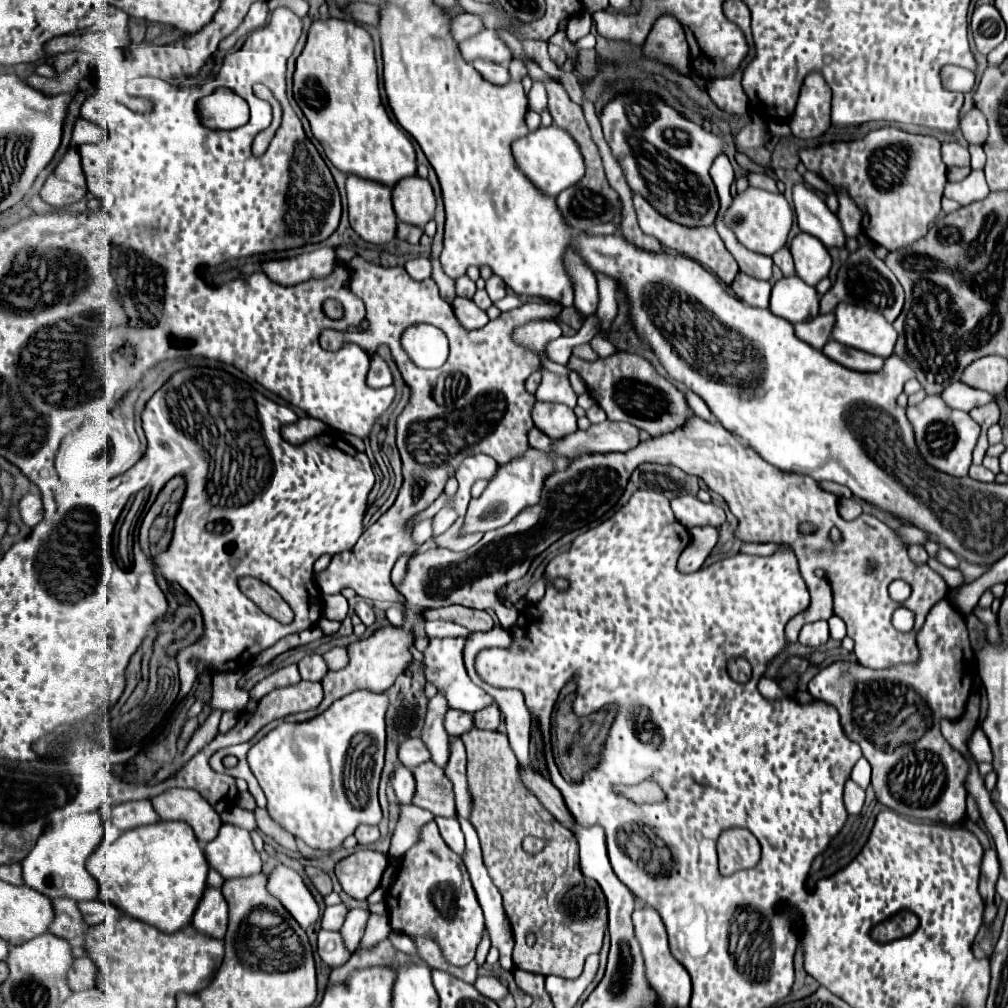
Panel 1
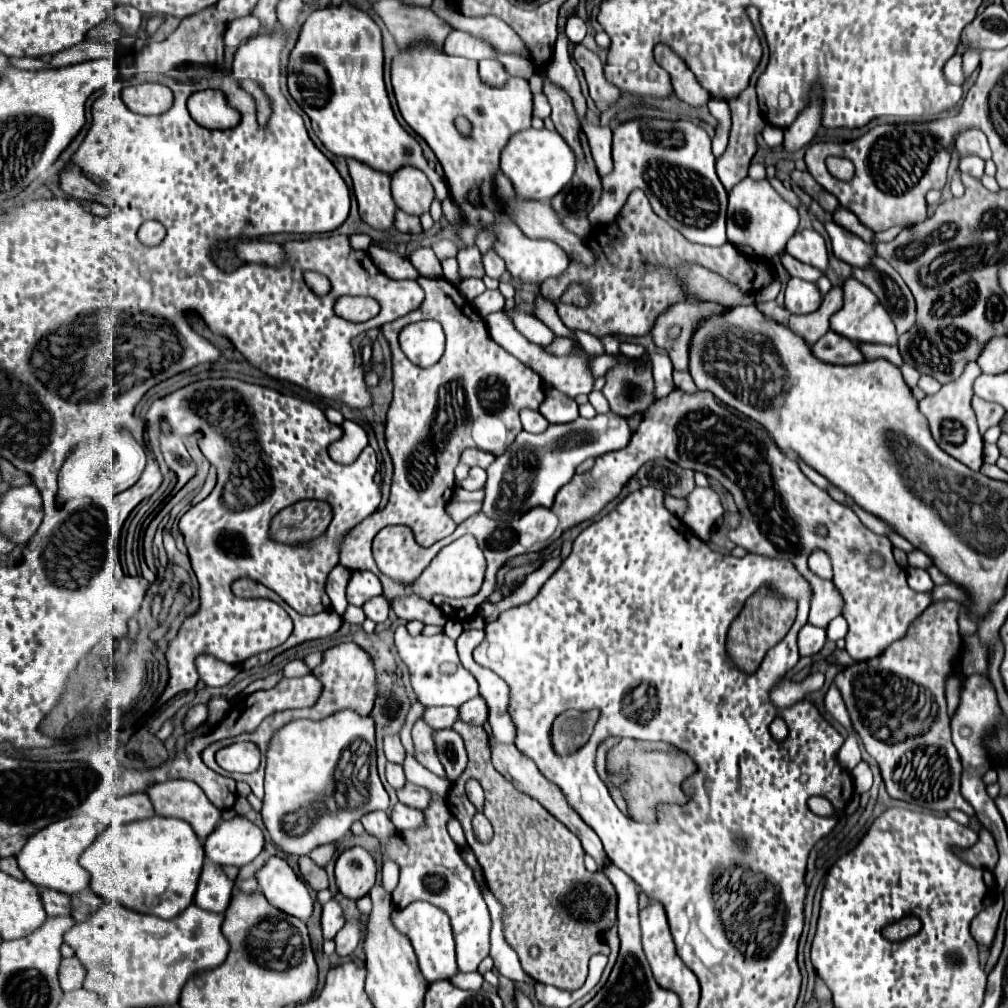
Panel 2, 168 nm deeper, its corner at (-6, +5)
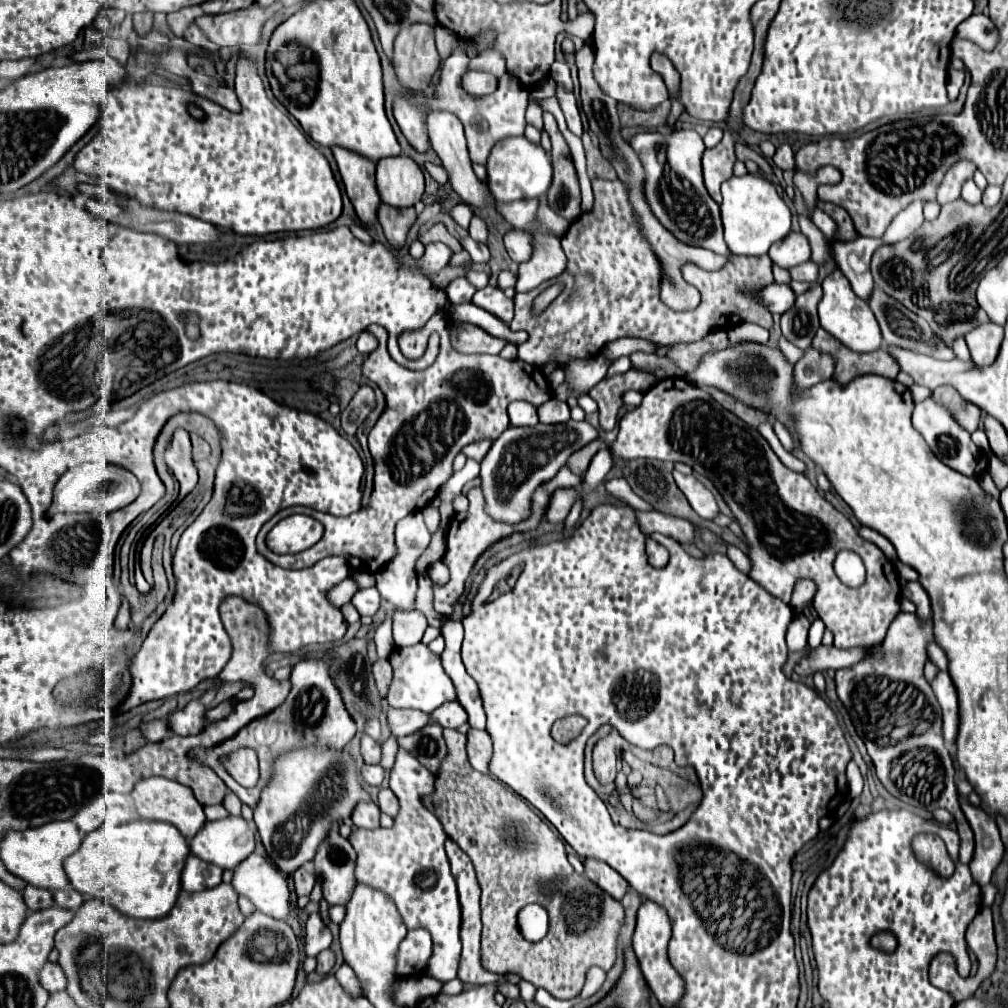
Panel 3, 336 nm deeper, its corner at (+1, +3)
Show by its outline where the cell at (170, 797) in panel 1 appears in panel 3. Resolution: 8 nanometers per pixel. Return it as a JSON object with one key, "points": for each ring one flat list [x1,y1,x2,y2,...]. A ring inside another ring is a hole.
{"points":[[149,777,149,779,141,779,135,789,133,789,133,799,137,805,137,813,141,819,157,819,157,821,167,821,171,825,175,825,181,835,189,841,197,835,197,831,203,827,205,823,205,813,203,807,199,805,199,801,193,797,193,793,189,791,189,787,185,785,177,785,175,781,163,779,163,777]]}

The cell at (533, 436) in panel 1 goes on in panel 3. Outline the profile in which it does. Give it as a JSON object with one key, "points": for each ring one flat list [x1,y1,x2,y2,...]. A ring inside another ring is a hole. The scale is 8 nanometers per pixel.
{"points":[[513,401,509,405,509,419,511,419,511,425,533,427,533,425,539,423,539,419,537,419,537,407,529,405,527,401]]}

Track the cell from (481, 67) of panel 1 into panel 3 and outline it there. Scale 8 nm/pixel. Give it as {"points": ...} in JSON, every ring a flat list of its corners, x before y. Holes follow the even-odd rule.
{"points":[[467,71,463,75,463,89,465,93,473,97,485,97,497,89,497,79,489,73,479,73,479,71]]}

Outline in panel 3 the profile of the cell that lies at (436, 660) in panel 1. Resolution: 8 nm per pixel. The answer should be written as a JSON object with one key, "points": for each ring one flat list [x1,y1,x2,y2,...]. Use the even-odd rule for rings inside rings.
{"points":[[417,643,413,647,403,647,395,649,389,655,389,663,393,669,393,681,387,691,387,703,391,707,401,707,401,709,419,709,423,713,435,711,439,705,445,701,455,699,455,689,449,679,449,675,441,667,441,659,433,655,423,643]]}

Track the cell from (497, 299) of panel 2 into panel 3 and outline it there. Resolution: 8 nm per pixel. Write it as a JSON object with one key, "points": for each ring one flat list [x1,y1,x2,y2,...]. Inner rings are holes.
{"points":[[487,285,485,289,479,289,473,295,473,303,489,313,493,313,495,317,499,317,505,323,511,323,513,319,513,299,505,297,505,293,497,287]]}

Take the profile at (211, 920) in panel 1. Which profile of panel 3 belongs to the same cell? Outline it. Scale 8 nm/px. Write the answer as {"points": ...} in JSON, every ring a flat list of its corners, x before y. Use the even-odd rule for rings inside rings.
{"points":[[189,855,181,873,181,887,185,891,203,891,221,883,221,869,213,863,199,861,199,857]]}

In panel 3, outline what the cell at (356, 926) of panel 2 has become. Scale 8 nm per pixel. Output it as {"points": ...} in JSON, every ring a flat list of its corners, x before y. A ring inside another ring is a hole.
{"points":[[325,949,317,955,317,969,315,973,319,973,321,977,329,975,333,971,333,965,335,965,335,953,331,949]]}

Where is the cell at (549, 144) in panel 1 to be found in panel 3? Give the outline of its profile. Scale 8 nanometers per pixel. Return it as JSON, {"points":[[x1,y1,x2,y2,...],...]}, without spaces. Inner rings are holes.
{"points":[[509,137,499,141,491,149,491,155,485,167,487,167,487,185,493,197,497,197,497,203,511,203,511,201,529,199,529,197,541,197,547,193,553,179,553,167,543,147,527,141,525,137]]}

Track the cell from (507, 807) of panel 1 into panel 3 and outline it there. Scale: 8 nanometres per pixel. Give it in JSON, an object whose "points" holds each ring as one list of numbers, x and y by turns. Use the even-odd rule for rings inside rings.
{"points":[[455,729,443,731,449,757,441,761,441,769,435,773,435,791,425,797,425,806,441,821,449,839,453,839,473,861,477,881,481,887,481,965,491,973,519,973,525,981,535,987,547,989,557,999,573,999,581,993,585,975,589,967,601,967,609,971,615,965,617,957,617,933,623,925,625,913,619,901,603,893,597,885,593,885,585,875,577,875,575,869,567,861,563,839,543,821,539,819,527,801,519,797,513,789,505,787,505,783,493,779,491,775,477,773,465,755,467,737],[557,883,555,893,547,893,545,885],[539,903,549,913,549,933,539,943,529,943,517,931,517,909]]}

